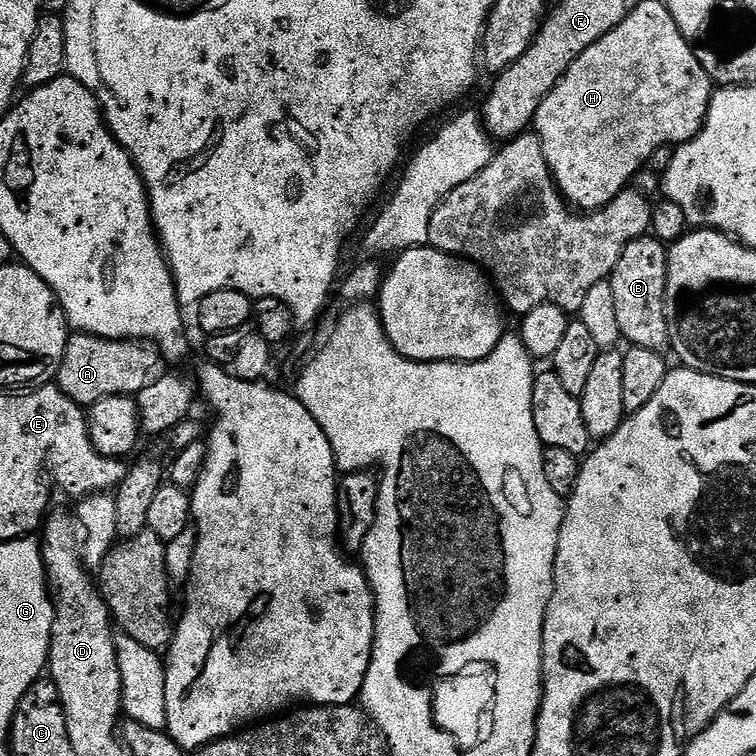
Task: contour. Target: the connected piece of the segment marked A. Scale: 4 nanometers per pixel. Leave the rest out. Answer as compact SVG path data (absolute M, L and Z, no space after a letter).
M85 332L69 335L66 354L55 383L75 404L87 410L102 398L131 396L135 398L146 386L154 386L158 378L166 375L166 362L155 344L142 340L107 340Z

